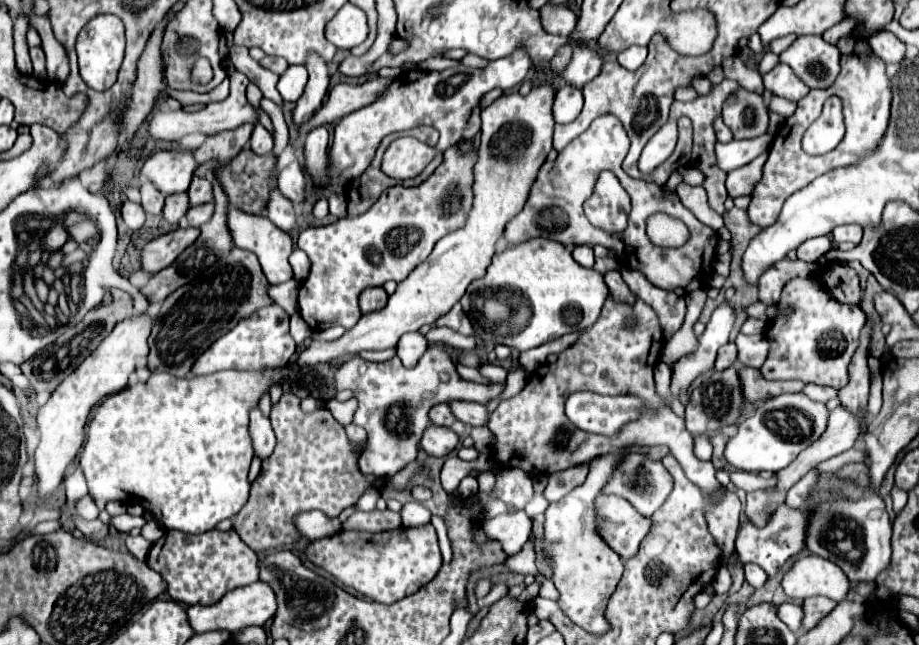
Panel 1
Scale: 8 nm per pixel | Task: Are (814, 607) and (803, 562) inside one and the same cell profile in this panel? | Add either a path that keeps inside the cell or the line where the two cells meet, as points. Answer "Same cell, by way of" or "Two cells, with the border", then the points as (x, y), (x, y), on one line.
Two cells, with the border (801, 602), (803, 600), (809, 599), (810, 597), (822, 596), (829, 597), (831, 600), (836, 601), (837, 604)

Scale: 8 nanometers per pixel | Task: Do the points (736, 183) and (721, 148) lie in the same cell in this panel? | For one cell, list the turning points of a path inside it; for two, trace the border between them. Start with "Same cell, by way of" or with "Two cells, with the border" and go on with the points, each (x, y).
Two cells, with the border (728, 172), (747, 165), (762, 153), (769, 152)

